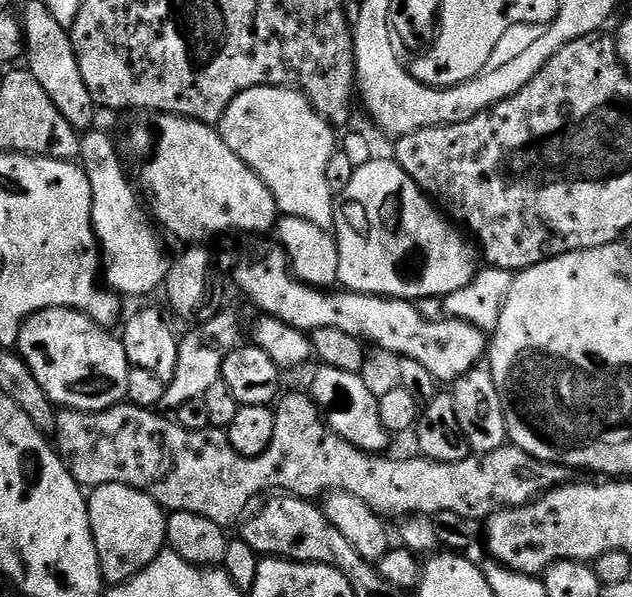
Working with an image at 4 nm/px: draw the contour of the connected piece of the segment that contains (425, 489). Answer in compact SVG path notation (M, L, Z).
M307 392L287 393L279 398L274 409L274 439L270 439L270 447L266 447L266 451L257 457L244 457L234 451L225 430L209 427L202 431L186 431L173 418L160 415L161 412L127 403L113 405L111 409L103 409L100 413L80 413L76 409L57 412L54 445L72 472L72 478L83 488L93 489L110 483L132 486L150 495L165 511L190 511L194 515L206 515L206 519L214 519L214 523L225 527L235 526L245 516L244 508L248 501L254 500L259 493L268 495L273 491L283 491L305 499L320 499L333 491L349 493L362 499L362 503L369 505L385 519L407 519L417 515L431 518L435 513L454 511L454 515L462 515L480 523L499 509L527 505L569 480L570 473L565 466L538 461L511 443L506 443L498 451L470 455L458 463L430 461L419 455L408 457L405 461L395 461L389 455L363 453L328 428L324 414Z

